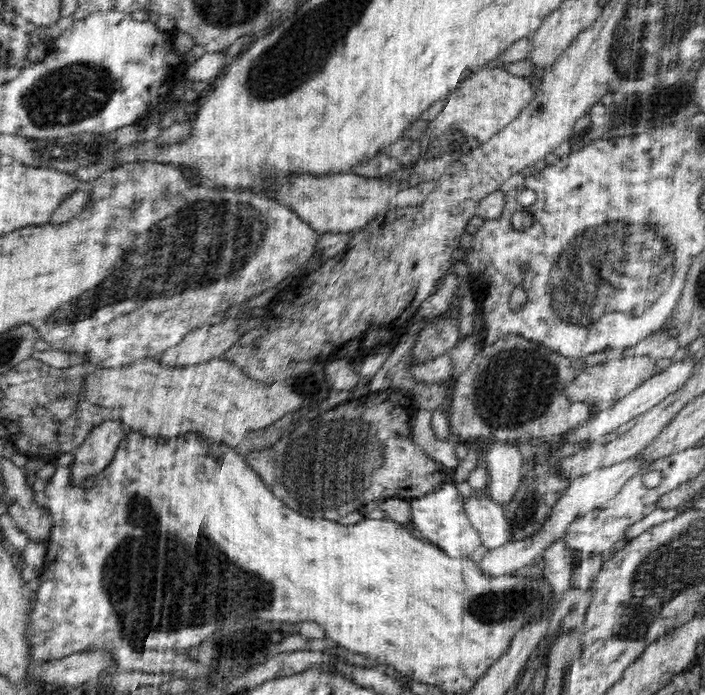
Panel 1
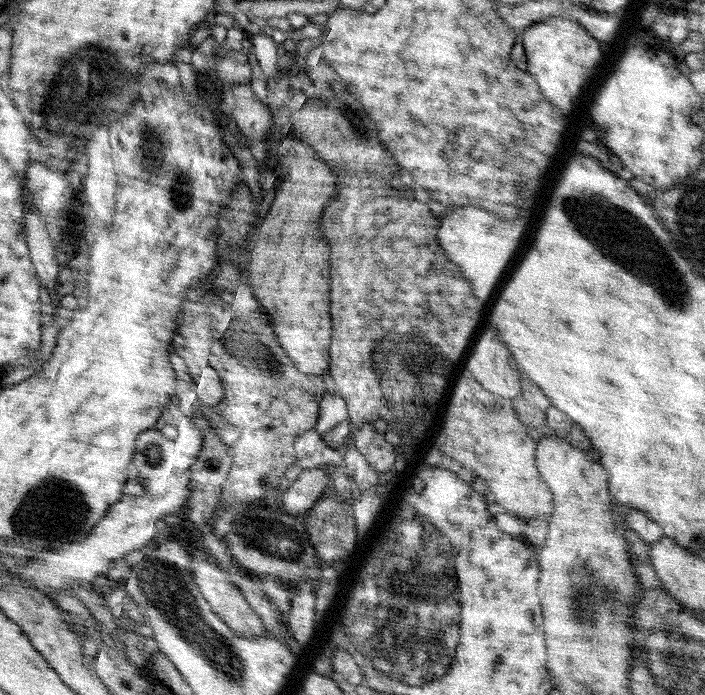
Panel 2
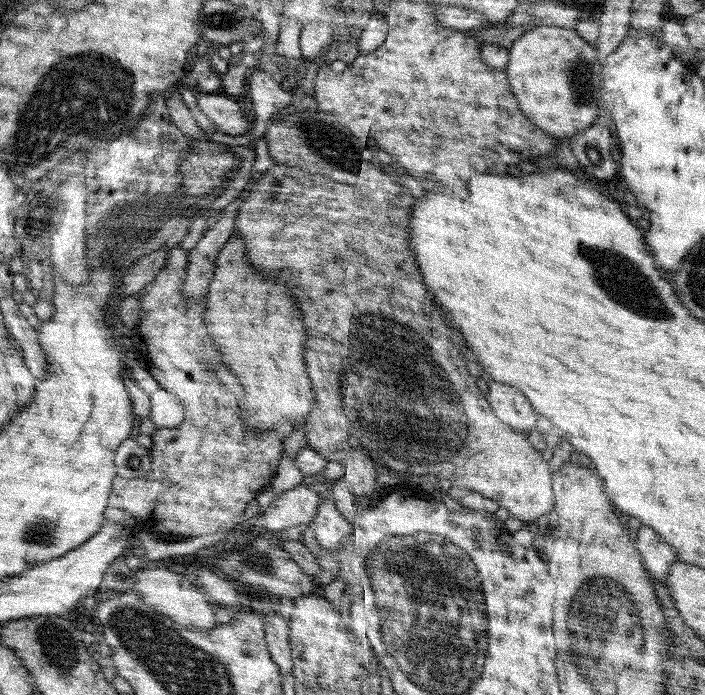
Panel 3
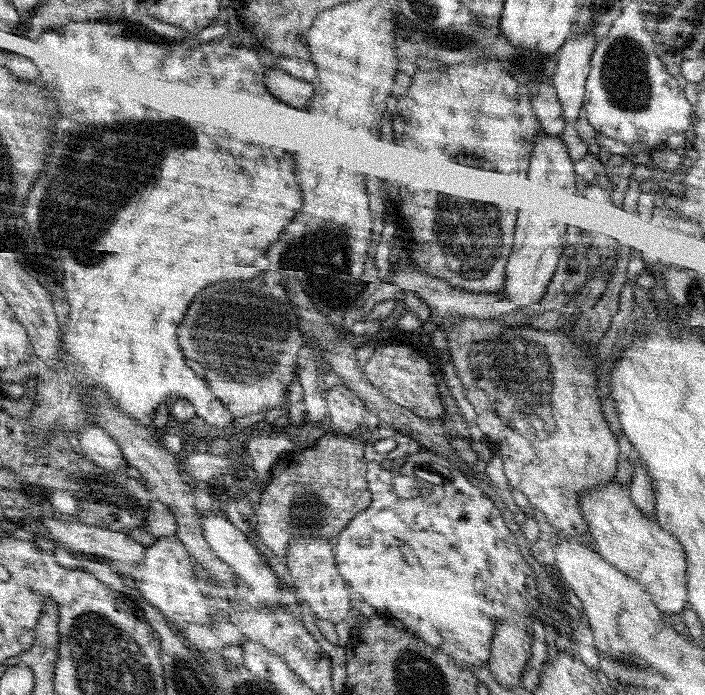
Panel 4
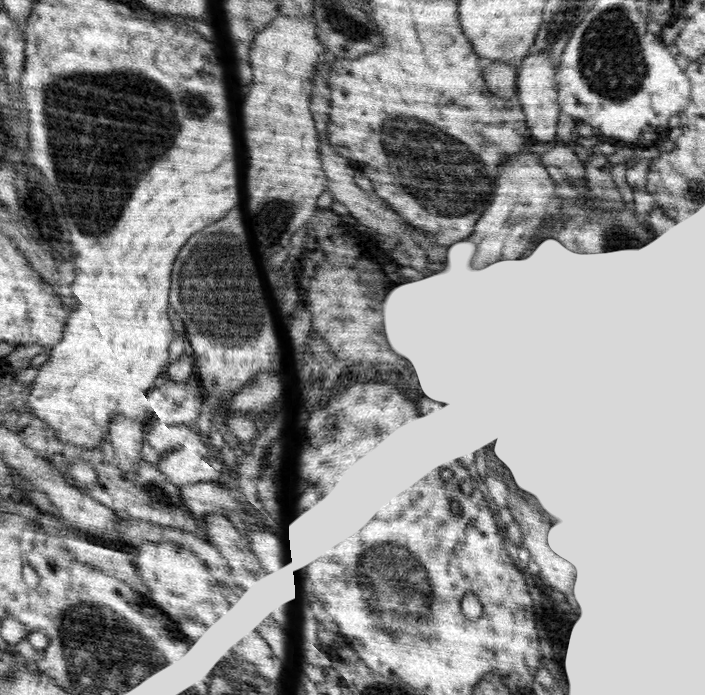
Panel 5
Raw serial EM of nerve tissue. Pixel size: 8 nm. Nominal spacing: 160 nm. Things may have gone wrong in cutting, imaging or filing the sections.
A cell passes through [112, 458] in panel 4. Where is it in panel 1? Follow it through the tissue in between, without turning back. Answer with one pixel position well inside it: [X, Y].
[587, 492]

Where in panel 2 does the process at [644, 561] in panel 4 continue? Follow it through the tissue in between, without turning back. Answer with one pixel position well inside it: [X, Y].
[687, 577]

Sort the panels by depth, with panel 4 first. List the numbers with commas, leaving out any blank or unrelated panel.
4, 5, 1, 2, 3

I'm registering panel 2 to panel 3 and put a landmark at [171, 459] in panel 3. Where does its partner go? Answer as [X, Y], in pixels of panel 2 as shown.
[209, 428]

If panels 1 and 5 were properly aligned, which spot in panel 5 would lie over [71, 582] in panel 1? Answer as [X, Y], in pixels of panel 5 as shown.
[116, 30]

